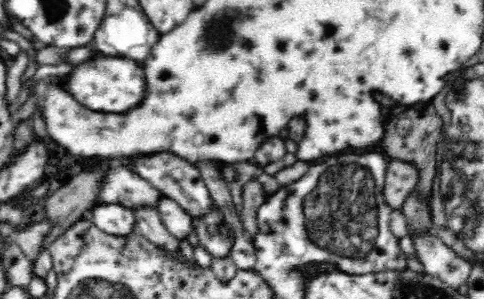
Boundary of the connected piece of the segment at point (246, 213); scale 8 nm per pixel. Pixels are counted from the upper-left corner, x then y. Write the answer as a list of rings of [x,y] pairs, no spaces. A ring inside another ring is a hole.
[[[254,179],[243,186],[242,210],[239,213],[239,220],[242,222],[246,234],[254,238],[258,233],[257,212],[270,195],[264,191],[262,183]]]

